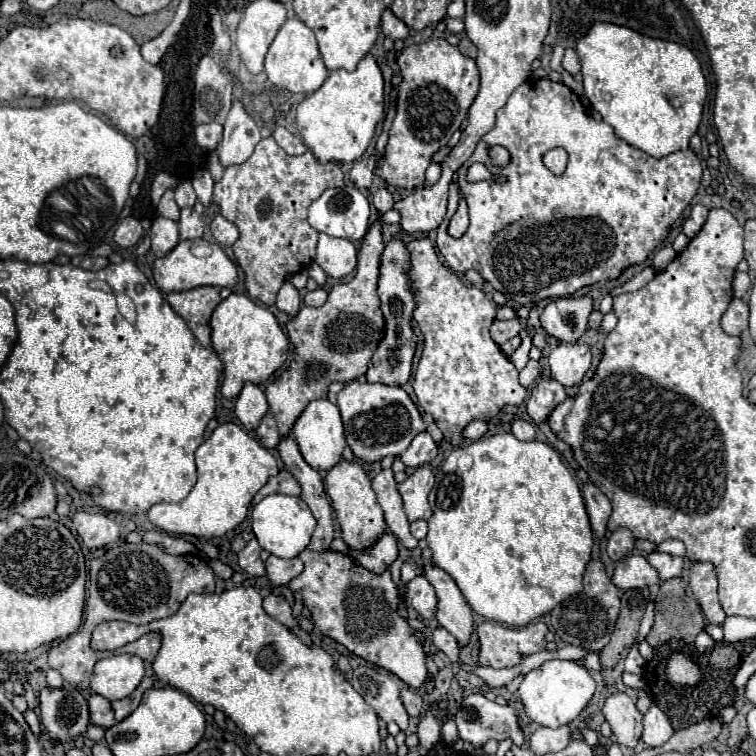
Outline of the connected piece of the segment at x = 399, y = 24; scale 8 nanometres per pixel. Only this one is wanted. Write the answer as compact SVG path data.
M387 9L385 13L383 13L383 17L381 17L381 31L383 31L383 35L385 37L389 37L389 39L405 39L407 35L409 35L409 29L407 29L407 25L403 23L403 21L399 21L393 13L391 13L391 9Z

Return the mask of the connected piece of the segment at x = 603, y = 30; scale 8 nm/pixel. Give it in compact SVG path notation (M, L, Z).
M593 21L589 33L577 39L575 51L581 61L585 95L593 109L601 113L603 121L615 129L617 137L651 157L665 157L689 147L689 139L699 127L707 99L707 83L693 51L673 41L645 37L633 29L625 29L625 25L609 25L607 21Z

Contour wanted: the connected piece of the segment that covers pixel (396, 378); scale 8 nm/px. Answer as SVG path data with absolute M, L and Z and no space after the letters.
M391 239L383 253L381 253L381 267L379 267L379 299L381 299L381 313L385 319L385 335L377 347L377 351L371 357L371 365L367 369L367 381L369 383L383 383L383 385L405 385L411 377L411 361L417 349L417 337L411 325L413 309L417 307L413 289L413 279L409 277L409 251L401 239Z

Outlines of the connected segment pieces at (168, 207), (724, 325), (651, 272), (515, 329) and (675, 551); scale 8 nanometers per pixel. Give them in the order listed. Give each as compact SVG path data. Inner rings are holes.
M173 187L163 193L163 197L161 197L159 205L157 205L157 211L159 211L163 217L167 217L167 219L177 221L177 217L179 217L179 207L175 205L175 199L173 199Z
M733 299L721 317L721 329L729 335L741 335L747 329L747 319L749 319L749 307L743 299Z
M647 267L647 269L643 269L641 273L637 273L631 281L627 281L623 287L615 287L615 289L611 291L611 295L621 295L621 293L637 291L637 289L645 287L653 277L655 277L655 269L653 269L653 267Z
M495 321L491 325L491 337L497 345L503 345L511 337L515 337L519 333L519 329L521 329L519 321Z
M669 539L669 541L659 543L659 545L657 545L657 551L669 553L669 555L679 555L679 557L685 557L685 545L683 545L679 539Z

